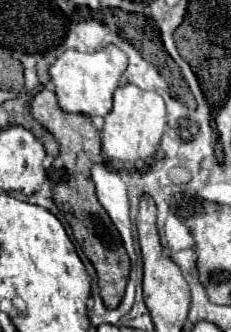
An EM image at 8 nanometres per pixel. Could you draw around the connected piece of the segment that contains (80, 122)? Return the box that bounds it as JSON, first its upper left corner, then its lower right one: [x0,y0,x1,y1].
[31,87,129,309]

